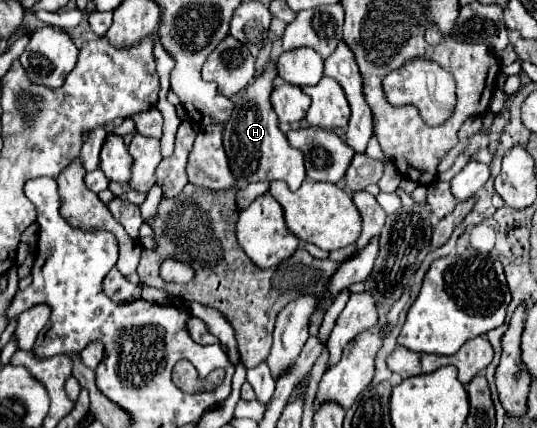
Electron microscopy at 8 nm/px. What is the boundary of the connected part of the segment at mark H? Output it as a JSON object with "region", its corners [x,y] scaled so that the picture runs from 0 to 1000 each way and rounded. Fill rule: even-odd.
{"region":[[[508,147],[493,157],[493,171],[482,175],[460,208],[445,213],[434,236],[438,255],[415,301],[415,339],[426,367],[426,390],[434,414],[453,428],[471,423],[531,423],[542,446],[553,446],[568,423],[568,390],[564,390],[564,357],[546,348],[531,315],[520,301],[516,269],[501,241],[501,222],[508,213],[508,185],[516,161]]]}

